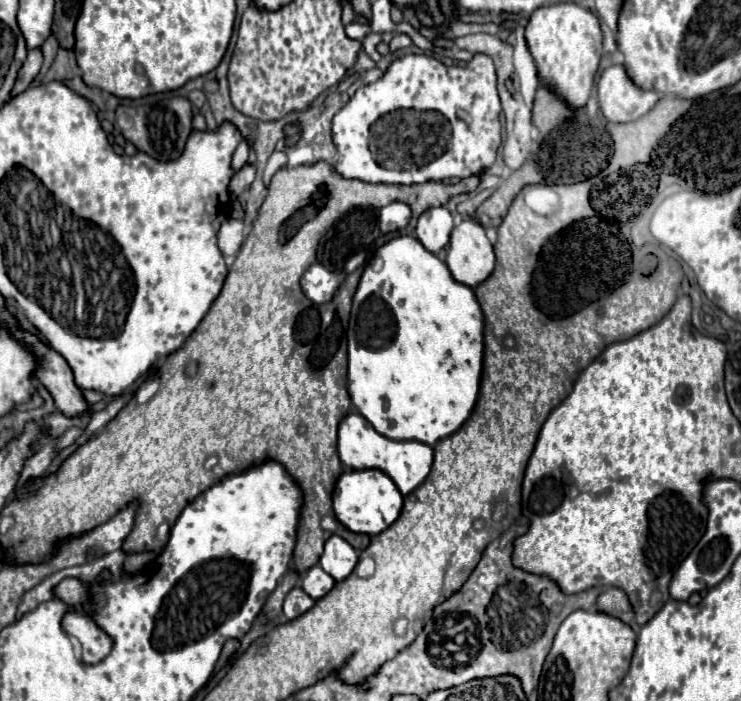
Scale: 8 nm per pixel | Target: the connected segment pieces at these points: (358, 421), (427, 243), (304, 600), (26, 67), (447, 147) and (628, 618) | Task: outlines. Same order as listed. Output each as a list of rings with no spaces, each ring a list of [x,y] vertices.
[[[349,414],[339,426],[339,458],[347,470],[381,470],[385,472],[399,492],[407,496],[427,478],[433,464],[431,446],[415,440],[395,442],[381,436],[361,414]]]
[[[439,206],[419,216],[415,234],[417,240],[425,246],[425,250],[429,250],[431,254],[439,254],[447,246],[451,230],[453,230],[453,216],[445,206]]]
[[[295,586],[295,588],[285,596],[283,616],[285,616],[287,620],[293,620],[293,618],[301,616],[303,612],[307,612],[313,604],[315,604],[315,600],[313,600],[311,596],[307,596],[307,592],[303,592],[303,588]]]
[[[41,48],[29,50],[27,60],[25,60],[25,64],[19,70],[19,76],[17,76],[17,84],[13,88],[13,94],[19,94],[19,92],[23,92],[23,90],[29,88],[29,84],[35,80],[35,76],[41,70],[41,64],[43,64],[43,52],[41,52]]]
[[[423,54],[403,56],[381,80],[359,88],[335,114],[333,142],[339,150],[335,168],[343,178],[383,184],[481,176],[495,162],[501,144],[499,112],[495,66],[489,56],[475,54],[465,68],[447,68]]]
[[[607,588],[607,590],[603,590],[597,596],[597,608],[599,608],[599,612],[603,612],[607,616],[613,616],[613,618],[619,618],[625,624],[633,622],[631,604],[629,604],[625,592],[619,590],[619,588]]]

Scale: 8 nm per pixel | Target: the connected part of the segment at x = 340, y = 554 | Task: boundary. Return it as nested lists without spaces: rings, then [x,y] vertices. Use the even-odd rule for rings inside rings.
[[[331,536],[327,542],[325,542],[325,552],[321,554],[321,568],[325,572],[329,572],[333,576],[333,580],[341,582],[345,580],[353,568],[357,566],[357,552],[341,538],[341,536]]]

